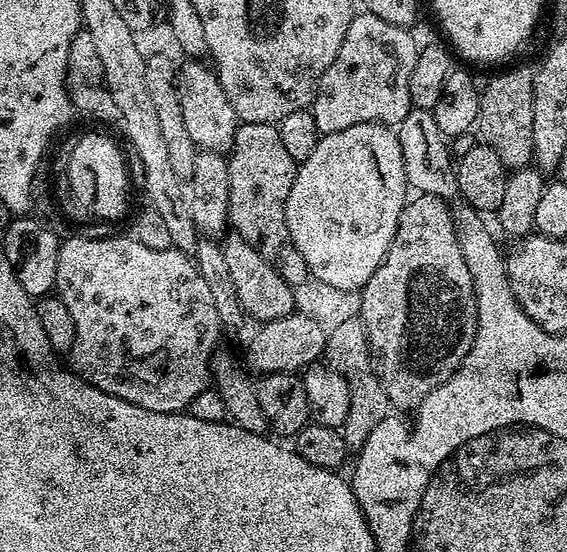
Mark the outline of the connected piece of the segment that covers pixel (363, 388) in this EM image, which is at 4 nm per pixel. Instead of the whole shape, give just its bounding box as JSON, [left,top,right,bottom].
[323,314,394,449]

